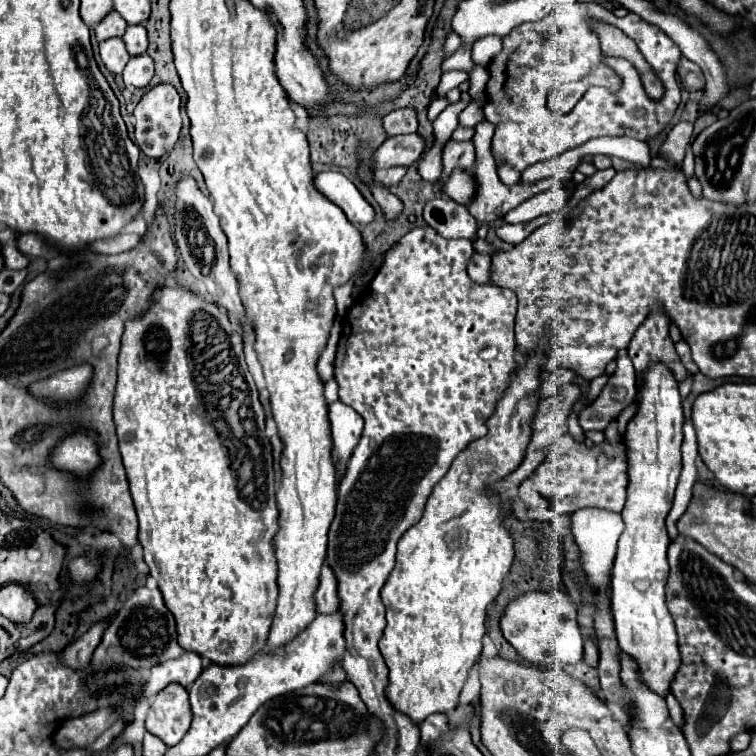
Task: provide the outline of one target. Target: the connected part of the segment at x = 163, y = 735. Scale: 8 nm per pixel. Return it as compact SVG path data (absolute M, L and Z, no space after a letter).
M170 684L156 694L148 710L146 730L164 740L166 746L174 746L184 738L190 722L192 712L186 690L180 684Z

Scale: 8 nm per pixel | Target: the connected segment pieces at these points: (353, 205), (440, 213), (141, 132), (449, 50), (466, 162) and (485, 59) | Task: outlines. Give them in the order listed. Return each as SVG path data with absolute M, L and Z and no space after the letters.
M318 172L314 176L316 190L330 202L340 206L350 222L368 224L374 218L372 206L364 200L360 190L342 172Z
M430 200L424 206L424 220L444 238L476 238L478 222L464 204L454 200Z
M158 84L152 90L148 90L142 100L134 108L134 118L136 118L136 144L140 150L150 156L150 158L160 158L166 152L170 152L178 140L180 128L182 128L182 118L180 118L180 96L170 84Z
M450 30L450 32L446 34L446 38L444 38L444 58L452 56L452 54L454 54L456 50L460 50L462 46L466 46L464 40L462 40L454 30Z
M448 142L442 152L442 180L450 176L456 168L472 170L474 168L474 146L472 142Z
M484 36L482 40L474 40L474 44L470 44L470 48L472 48L474 64L488 66L492 62L492 58L502 50L502 40L498 36Z

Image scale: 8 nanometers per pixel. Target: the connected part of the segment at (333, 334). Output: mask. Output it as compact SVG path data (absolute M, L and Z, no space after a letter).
M337 316L334 326L330 331L326 348L323 350L322 354L320 354L320 358L318 359L317 370L320 370L320 376L322 376L324 382L330 380L332 374L334 374L333 362L336 356L337 344L342 334L342 323L343 321L340 321Z

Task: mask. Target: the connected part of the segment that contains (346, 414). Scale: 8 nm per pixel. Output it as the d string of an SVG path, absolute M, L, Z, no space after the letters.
M340 400L330 404L328 416L332 424L332 440L338 464L348 464L354 448L358 446L358 438L362 436L364 420L354 408L342 404Z

